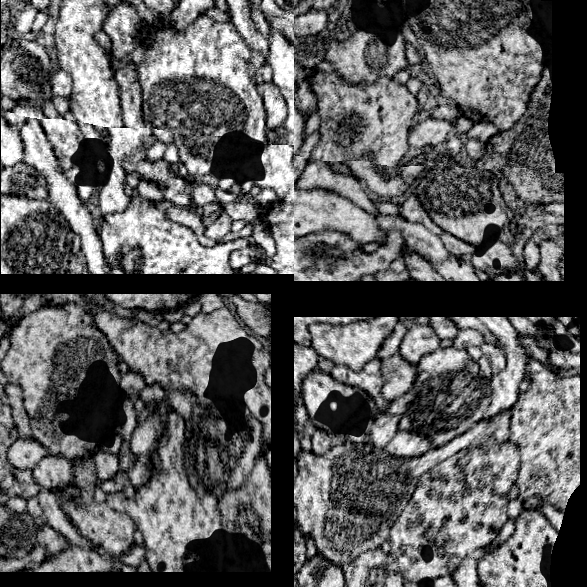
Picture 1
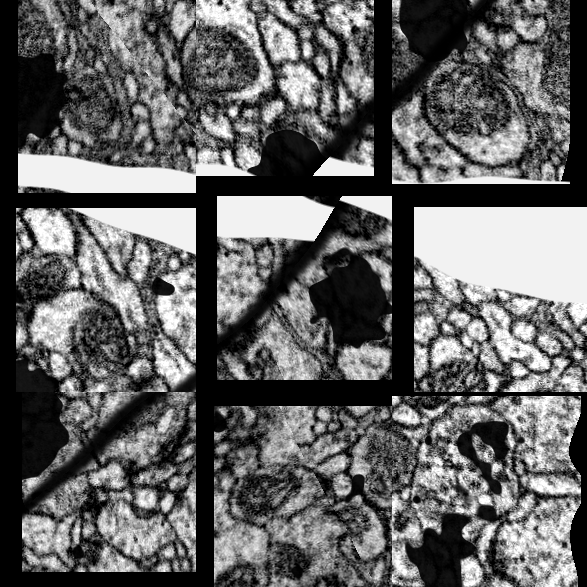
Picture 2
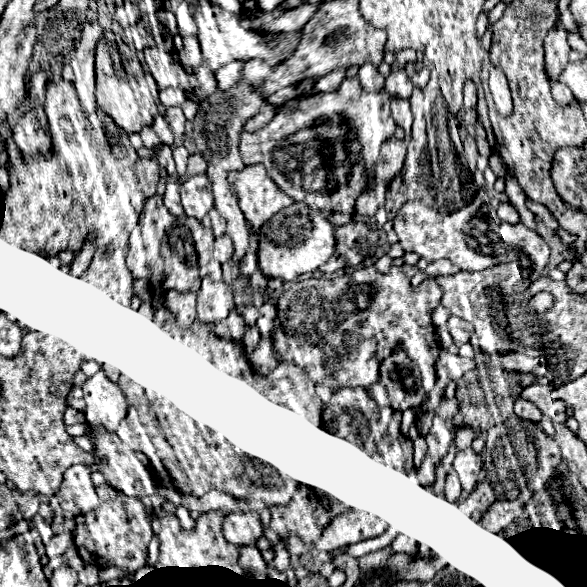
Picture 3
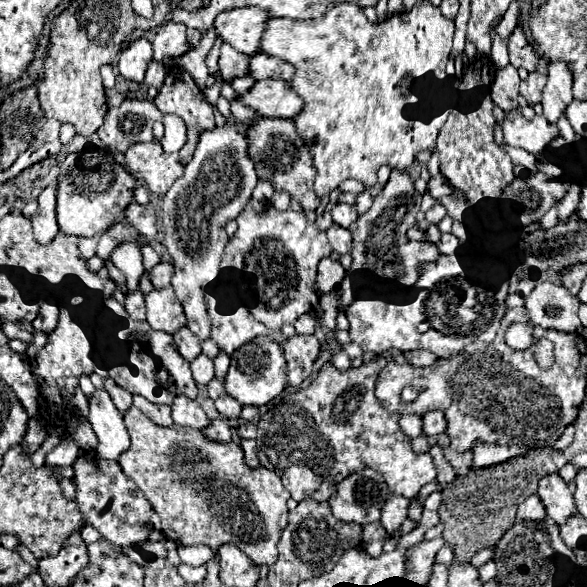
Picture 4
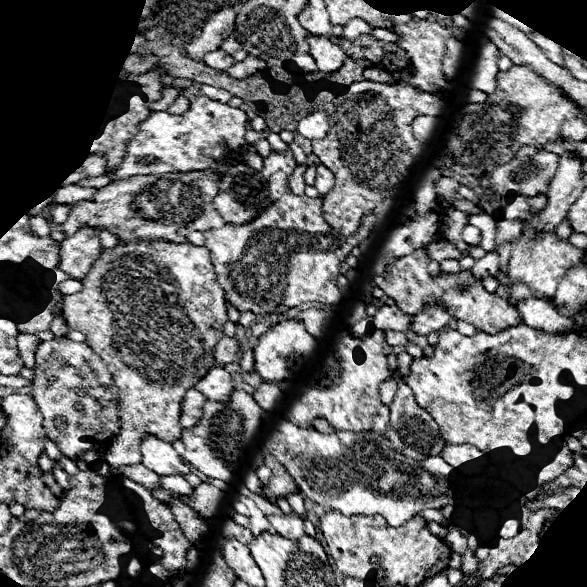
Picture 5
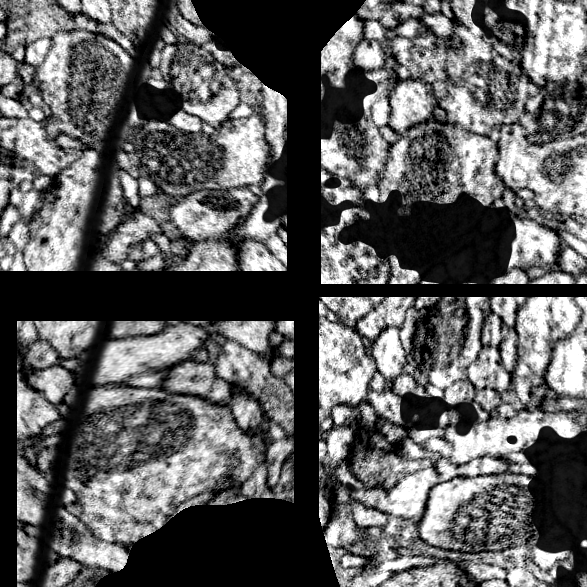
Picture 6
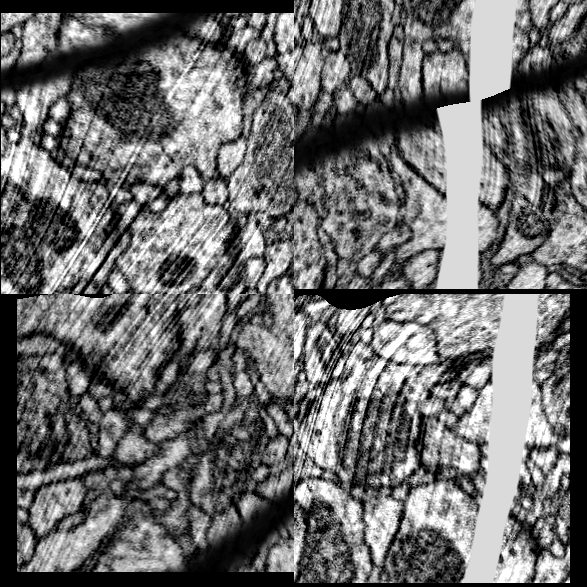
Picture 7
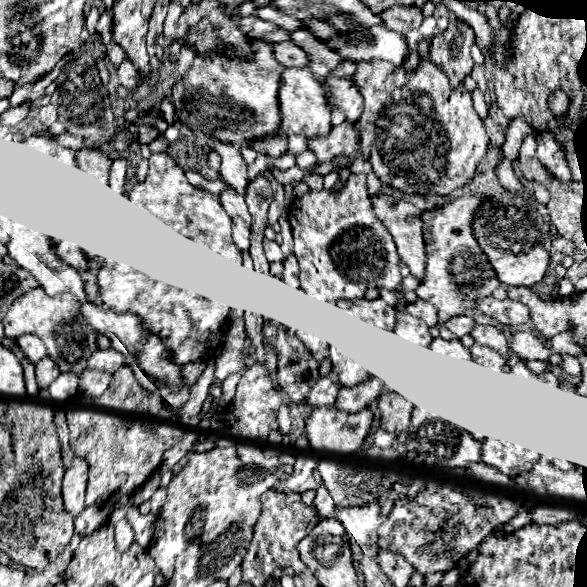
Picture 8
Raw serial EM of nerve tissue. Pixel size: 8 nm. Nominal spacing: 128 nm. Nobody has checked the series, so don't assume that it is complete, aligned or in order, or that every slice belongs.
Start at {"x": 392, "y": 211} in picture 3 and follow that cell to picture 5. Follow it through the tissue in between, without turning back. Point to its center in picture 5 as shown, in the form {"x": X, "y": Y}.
{"x": 404, "y": 281}

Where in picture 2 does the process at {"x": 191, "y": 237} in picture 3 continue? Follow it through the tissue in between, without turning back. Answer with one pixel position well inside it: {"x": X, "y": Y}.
{"x": 459, "y": 385}

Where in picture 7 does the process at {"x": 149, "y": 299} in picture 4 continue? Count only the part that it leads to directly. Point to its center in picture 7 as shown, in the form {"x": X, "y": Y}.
{"x": 449, "y": 555}

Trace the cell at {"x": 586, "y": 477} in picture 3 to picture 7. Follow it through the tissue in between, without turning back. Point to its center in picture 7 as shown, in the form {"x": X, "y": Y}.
{"x": 229, "y": 157}

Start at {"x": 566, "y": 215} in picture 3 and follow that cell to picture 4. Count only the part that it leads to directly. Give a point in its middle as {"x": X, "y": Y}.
{"x": 467, "y": 144}

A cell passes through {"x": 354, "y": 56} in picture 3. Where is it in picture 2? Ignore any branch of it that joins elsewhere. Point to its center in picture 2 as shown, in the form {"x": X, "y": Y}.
{"x": 298, "y": 85}

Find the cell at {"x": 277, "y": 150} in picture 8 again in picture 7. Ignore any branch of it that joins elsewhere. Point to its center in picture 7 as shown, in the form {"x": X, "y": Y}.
{"x": 543, "y": 459}

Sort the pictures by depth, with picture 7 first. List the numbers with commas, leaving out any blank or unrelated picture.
7, 8, 2, 1, 6, 5, 4, 3

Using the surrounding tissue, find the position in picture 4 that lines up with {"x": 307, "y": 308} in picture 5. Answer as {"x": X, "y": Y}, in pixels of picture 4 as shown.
{"x": 291, "y": 382}

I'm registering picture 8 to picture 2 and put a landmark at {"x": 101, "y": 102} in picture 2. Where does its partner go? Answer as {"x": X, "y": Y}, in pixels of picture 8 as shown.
{"x": 87, "y": 87}

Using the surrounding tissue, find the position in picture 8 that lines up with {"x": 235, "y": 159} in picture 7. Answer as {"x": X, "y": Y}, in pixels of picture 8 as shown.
{"x": 74, "y": 477}

